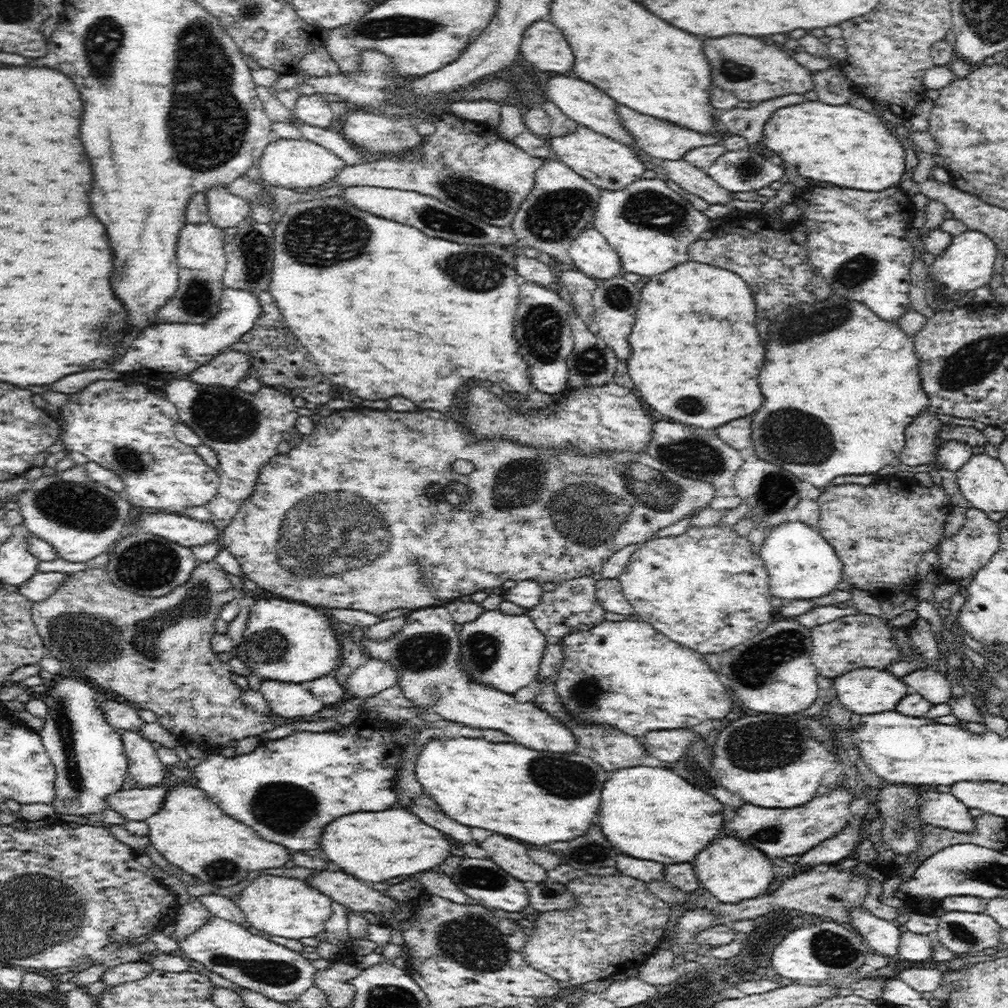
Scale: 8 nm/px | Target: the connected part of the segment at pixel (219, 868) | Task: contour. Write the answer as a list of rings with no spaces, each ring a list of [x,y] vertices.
[[[178,785],[167,792],[162,808],[155,815],[146,820],[149,826],[149,840],[168,861],[170,865],[184,870],[201,882],[210,883],[214,886],[234,886],[246,880],[249,872],[259,871],[263,868],[284,867],[289,860],[288,849],[284,845],[264,840],[252,827],[234,820],[225,812],[222,812],[212,802],[206,792],[191,785]]]

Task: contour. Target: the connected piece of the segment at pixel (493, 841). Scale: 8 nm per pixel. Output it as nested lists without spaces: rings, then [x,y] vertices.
[[[492,834],[484,842],[480,842],[480,848],[486,850],[488,858],[523,883],[539,883],[547,879],[547,870],[536,864],[526,854],[526,846],[514,842],[514,838],[502,838],[500,834]]]

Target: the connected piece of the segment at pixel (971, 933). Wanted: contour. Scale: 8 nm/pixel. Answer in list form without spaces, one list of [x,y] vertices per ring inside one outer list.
[[[945,911],[938,917],[935,936],[956,956],[966,956],[1001,942],[1001,926],[986,912]]]

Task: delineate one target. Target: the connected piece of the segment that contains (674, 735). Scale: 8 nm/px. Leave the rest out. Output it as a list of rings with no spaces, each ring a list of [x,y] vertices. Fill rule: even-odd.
[[[672,730],[672,732],[650,732],[646,734],[646,742],[642,742],[646,747],[647,754],[655,756],[662,762],[676,762],[686,754],[686,748],[690,742],[698,738],[696,732],[692,730]]]

